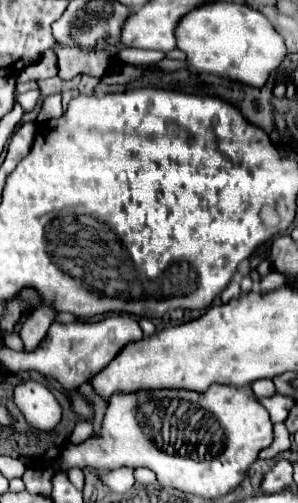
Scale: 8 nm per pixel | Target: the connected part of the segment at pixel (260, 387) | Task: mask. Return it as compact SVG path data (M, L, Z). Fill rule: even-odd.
M257 380L257 382L251 384L251 390L253 390L255 396L271 396L271 394L275 394L275 388L273 388L271 384L273 384L271 380ZM267 386L269 386L269 388L267 388Z

